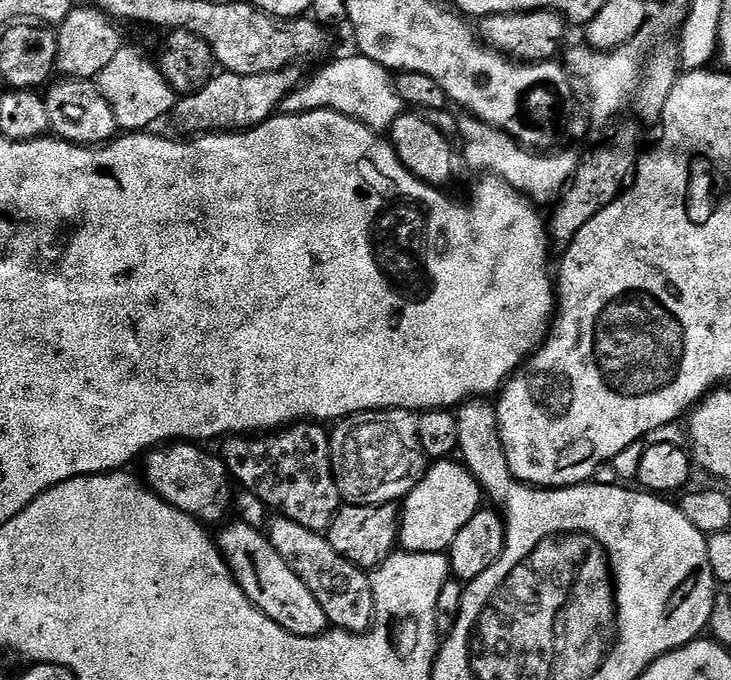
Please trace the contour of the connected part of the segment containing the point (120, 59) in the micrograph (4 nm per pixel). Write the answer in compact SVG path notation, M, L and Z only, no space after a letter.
M128 46L118 50L98 77L98 87L104 97L112 103L116 115L116 123L124 130L144 130L170 113L177 107L178 95L168 84L159 67L148 60L143 60L136 52L131 52Z

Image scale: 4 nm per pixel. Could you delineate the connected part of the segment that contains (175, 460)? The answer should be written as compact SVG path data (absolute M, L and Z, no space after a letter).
M172 442L154 448L143 457L142 476L148 487L170 502L170 506L196 517L205 526L219 525L233 507L234 488L230 483L228 468L219 455L212 453L211 456L200 448L203 447L196 442Z

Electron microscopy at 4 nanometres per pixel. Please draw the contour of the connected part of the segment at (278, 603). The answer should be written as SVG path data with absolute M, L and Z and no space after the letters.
M239 522L225 523L218 532L218 543L224 560L228 563L228 569L234 574L238 586L250 598L270 622L278 622L282 630L286 630L295 636L302 638L314 638L329 631L330 625L326 618L326 610L322 610L318 598L310 594L306 582L282 562L282 554L274 550L274 546L268 541L267 535L261 529L254 526L246 526Z

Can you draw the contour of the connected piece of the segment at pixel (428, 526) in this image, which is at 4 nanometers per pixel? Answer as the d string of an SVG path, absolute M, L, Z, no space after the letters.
M437 460L425 472L424 477L414 486L414 490L402 501L402 519L400 522L399 547L406 552L442 552L447 553L452 547L454 538L474 518L476 512L481 511L480 496L482 500L482 489L477 480L472 477L472 472L464 467L463 463L452 464L448 460Z

